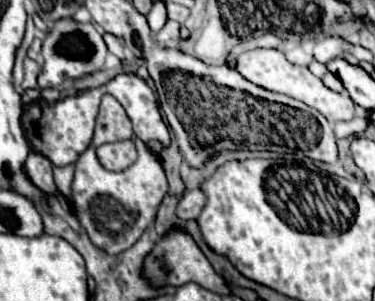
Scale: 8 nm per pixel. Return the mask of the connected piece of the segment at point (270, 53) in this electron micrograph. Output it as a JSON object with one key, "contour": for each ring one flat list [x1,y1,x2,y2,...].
{"contour":[[257,49,257,51,245,51,237,57,237,63,235,63,235,69,249,81,257,83,259,87,263,89,269,89,269,91,275,91,275,93,285,93,293,99,299,99,303,101,305,105,317,109,327,121,335,123,335,121,351,121,355,111,353,111,353,101,345,95,339,95,335,91,331,91,329,87,323,85,321,79,317,79,307,67,299,67,299,65,293,65,285,59,283,51,277,51,277,49]]}

